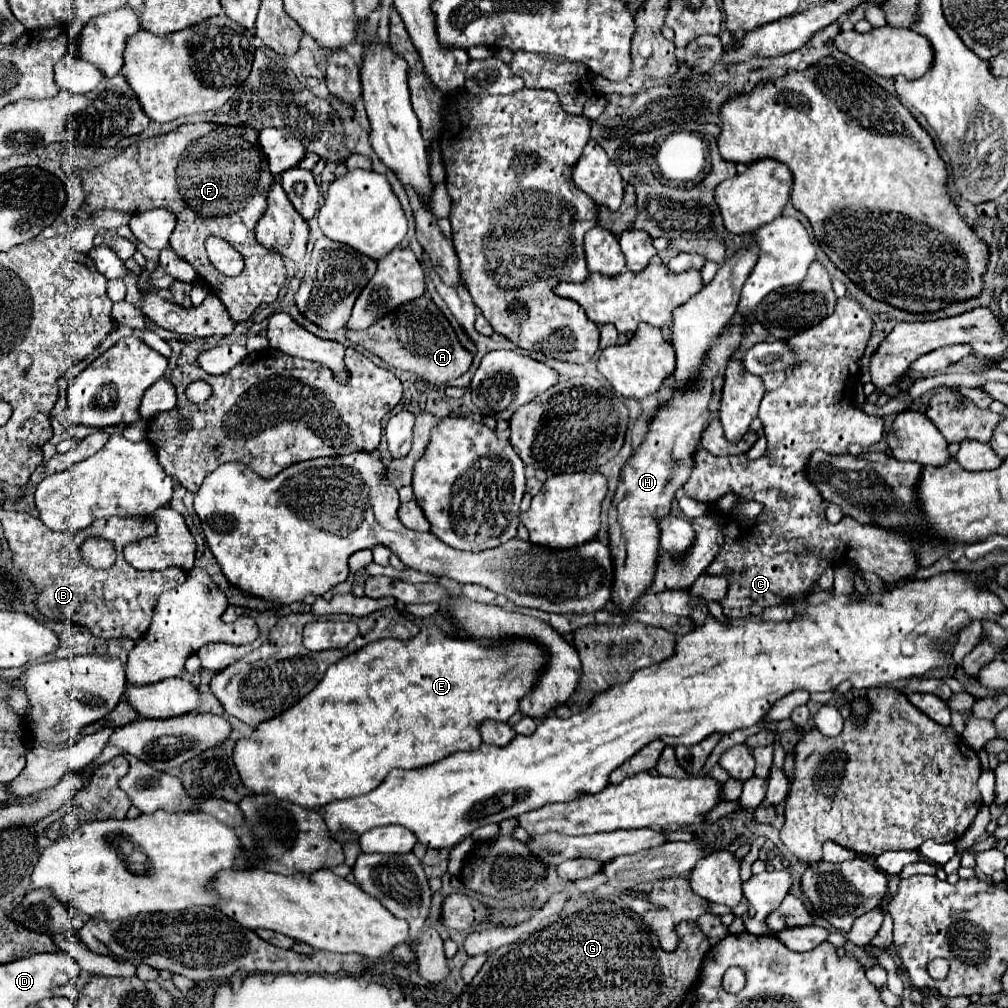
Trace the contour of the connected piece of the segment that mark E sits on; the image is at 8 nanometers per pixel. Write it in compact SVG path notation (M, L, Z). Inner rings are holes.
M427 627L421 629L419 635L415 635L409 641L401 641L401 639L383 639L383 641L373 641L371 645L365 645L363 649L351 653L351 657L343 657L341 661L337 661L335 665L331 665L331 669L327 669L323 681L307 695L303 697L303 701L299 701L299 705L293 705L291 709L287 709L287 713L281 713L279 717L273 717L271 721L263 721L263 725L255 727L253 733L249 737L243 737L235 743L233 747L233 761L235 761L235 769L239 773L241 783L255 795L261 793L271 793L275 797L281 797L283 801L291 801L293 805L299 805L303 809L311 809L311 811L319 811L321 807L325 807L331 801L337 799L349 799L349 797L357 797L357 795L365 795L369 791L373 791L387 775L391 769L419 769L425 767L429 763L441 761L443 757L455 753L455 751L471 751L477 749L481 745L481 735L479 735L479 725L485 719L493 719L493 721L507 721L513 713L517 713L519 709L519 699L529 693L533 689L533 685L537 683L543 667L547 663L547 655L545 651L527 641L527 639L517 639L513 643L509 643L507 647L481 647L475 641L463 641L463 639L451 639L445 637L439 629L435 627Z

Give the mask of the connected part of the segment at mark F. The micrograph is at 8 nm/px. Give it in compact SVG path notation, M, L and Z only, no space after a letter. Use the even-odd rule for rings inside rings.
M185 123L165 135L137 141L125 147L119 155L105 159L105 161L97 161L97 163L85 157L71 159L69 149L67 149L61 157L63 171L73 173L73 163L79 167L79 175L81 175L83 191L85 191L85 203L91 207L91 213L97 213L101 209L115 209L121 213L135 215L135 213L143 213L143 211L159 209L159 207L173 211L177 215L177 227L169 237L171 249L193 265L193 269L211 289L211 293L221 297L221 301L227 305L227 311L231 313L235 323L247 321L259 305L273 303L277 299L277 293L287 277L287 269L279 253L265 249L255 239L255 225L267 209L267 191L273 183L273 175L267 169L267 159L261 151L255 129L223 127L223 125L213 125L213 123ZM209 235L223 237L243 255L245 269L241 275L237 277L219 275L219 271L211 265L205 253L205 239Z

